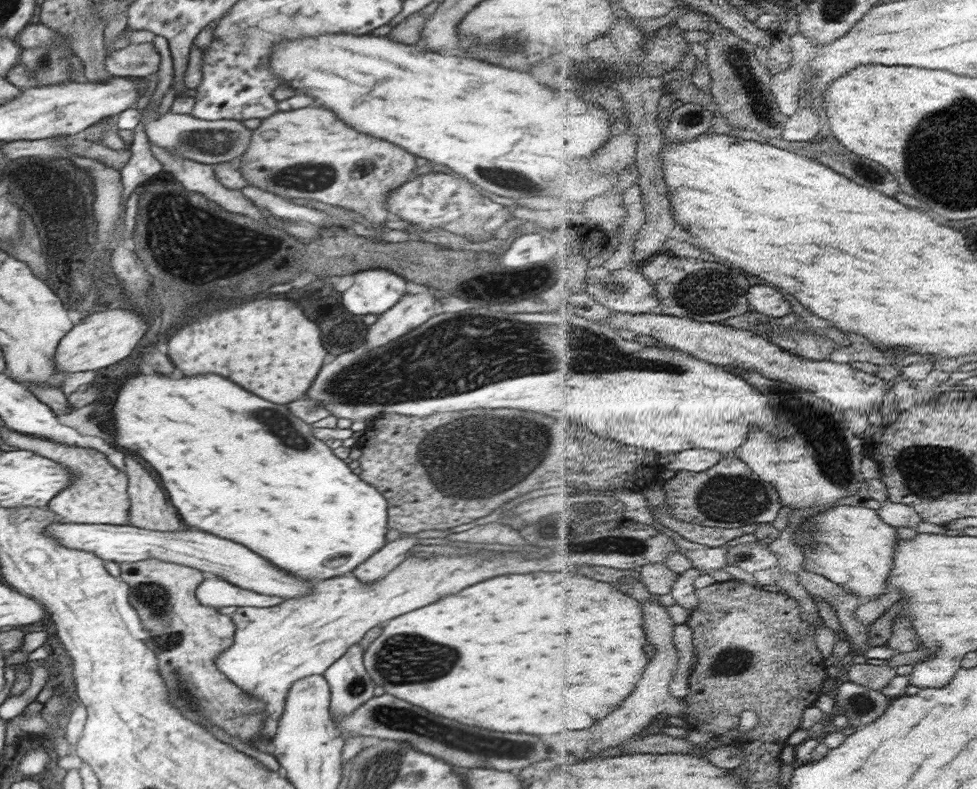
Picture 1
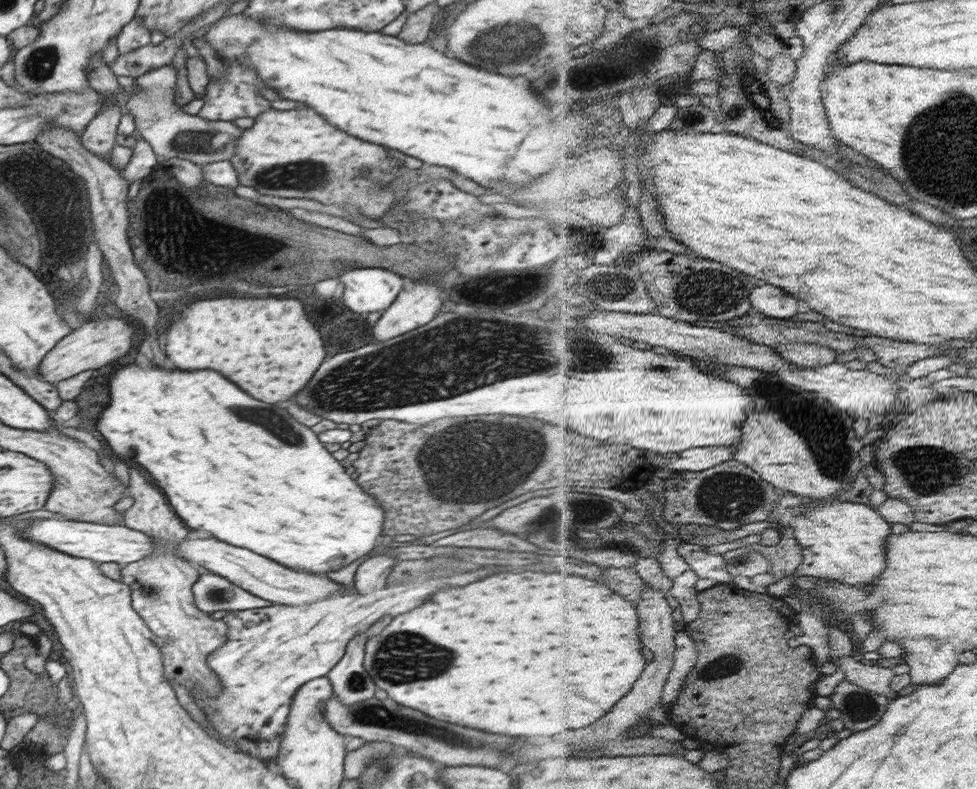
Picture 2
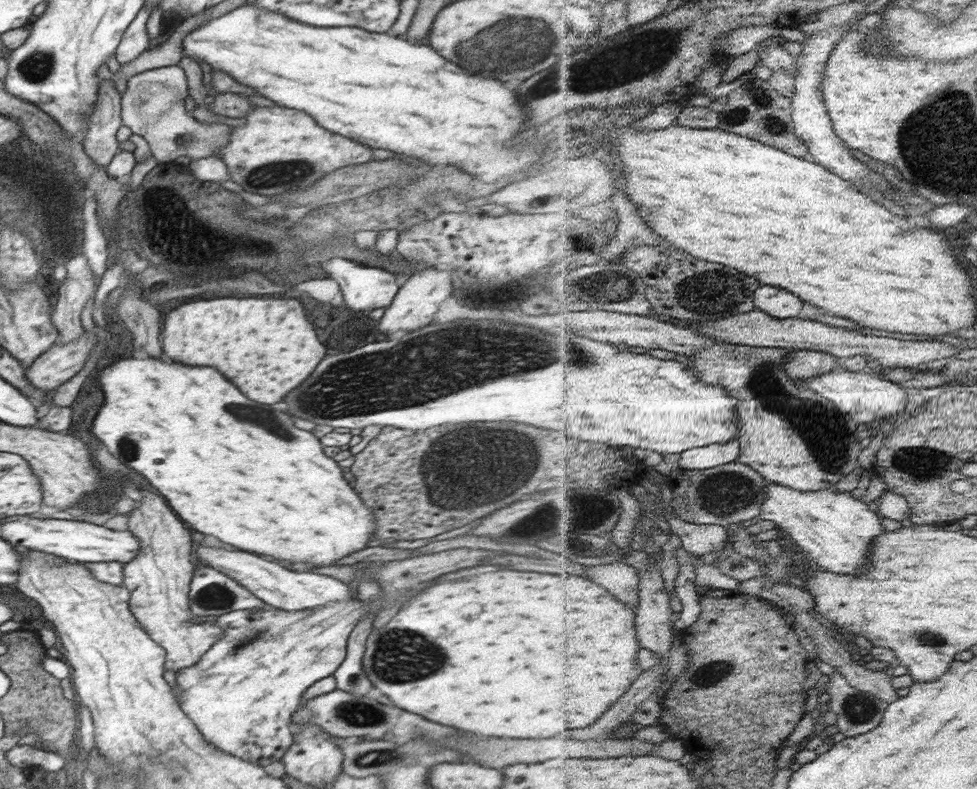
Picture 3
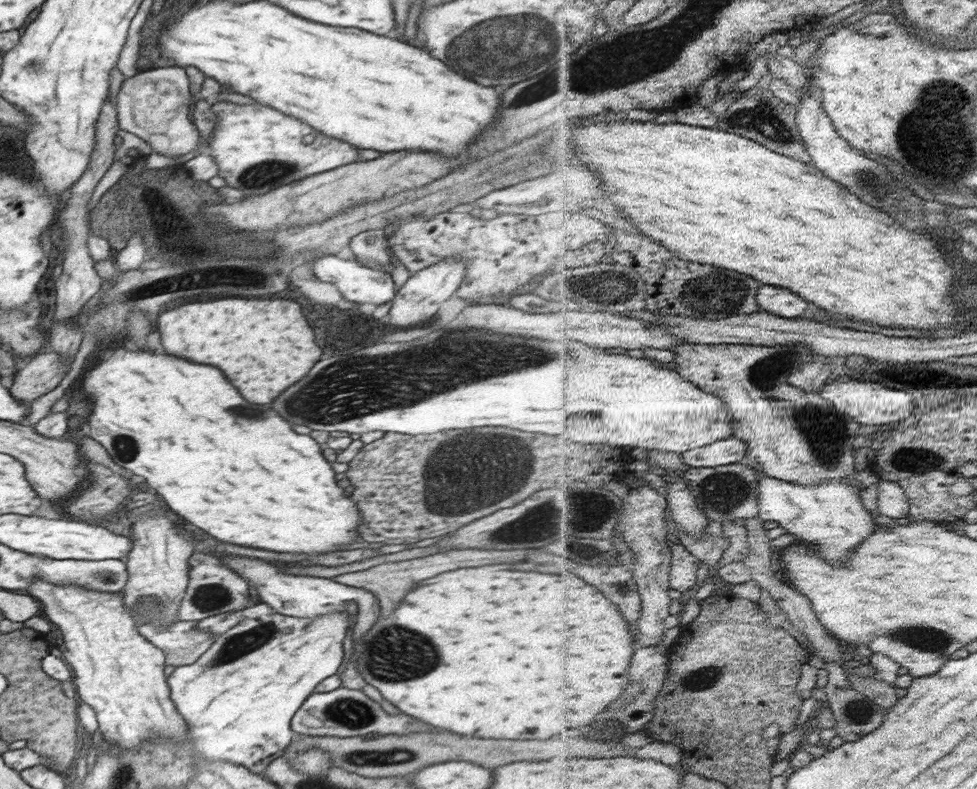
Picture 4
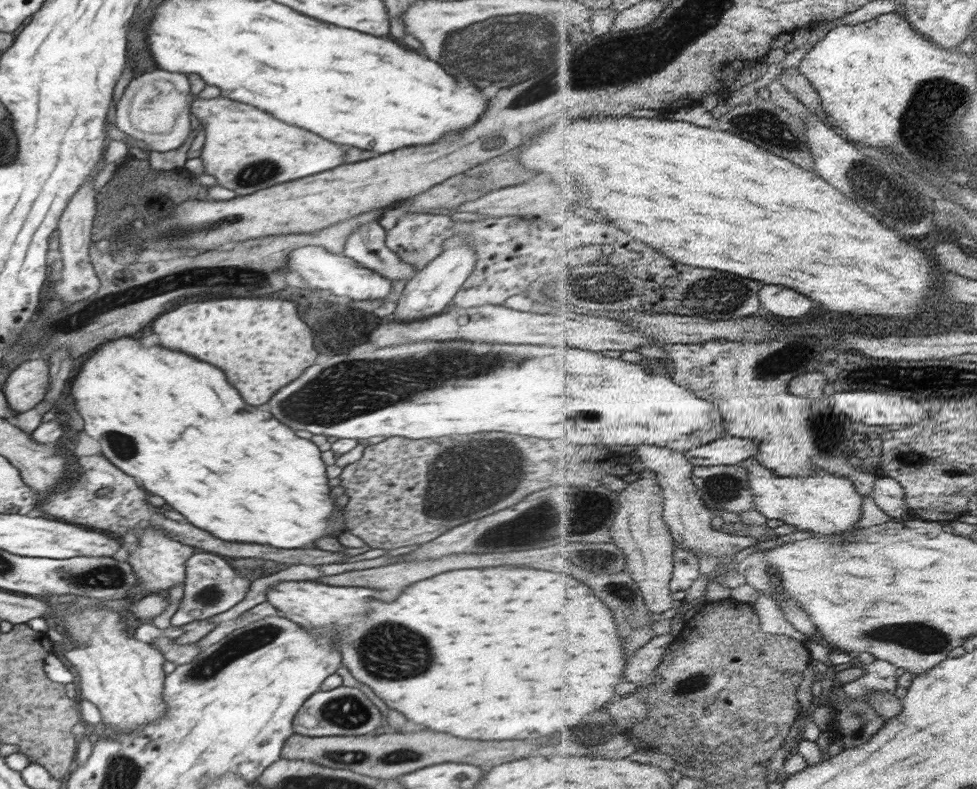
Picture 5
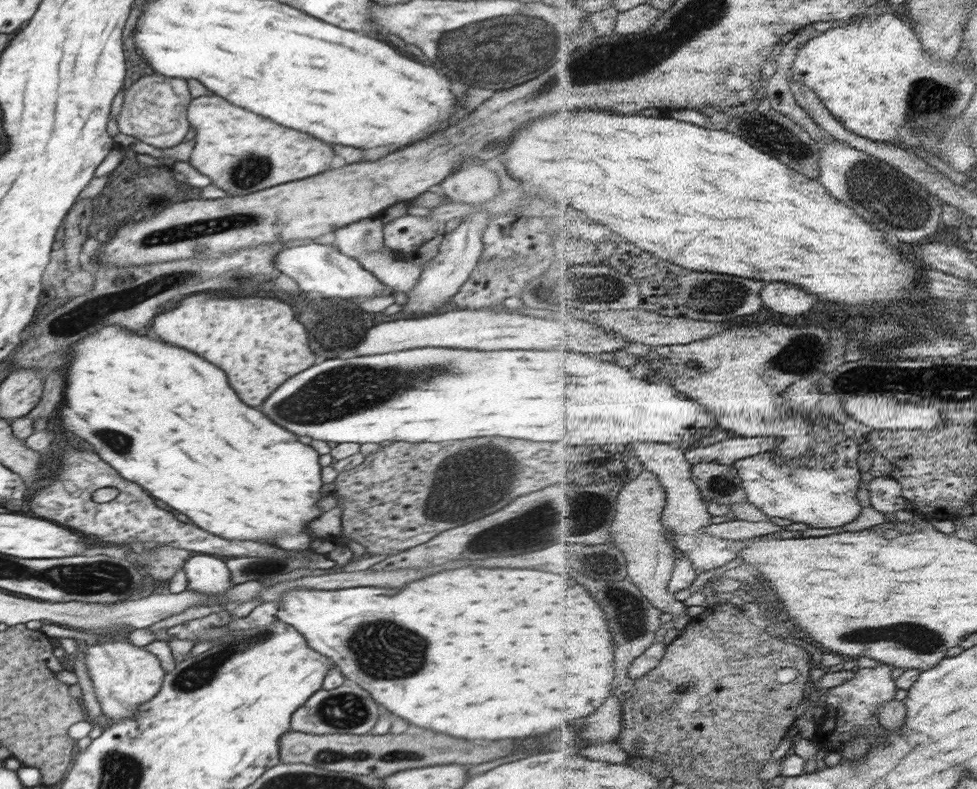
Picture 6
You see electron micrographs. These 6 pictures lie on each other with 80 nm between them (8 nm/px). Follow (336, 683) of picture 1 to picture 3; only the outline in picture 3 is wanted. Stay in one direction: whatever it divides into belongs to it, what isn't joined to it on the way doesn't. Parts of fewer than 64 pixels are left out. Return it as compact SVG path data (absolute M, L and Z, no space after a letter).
M364 617L355 625L347 640L347 653L342 664L332 676L336 679L337 688L344 692L364 696L373 687L369 676L366 676L362 668L362 656L364 656L366 641L373 629L374 618Z

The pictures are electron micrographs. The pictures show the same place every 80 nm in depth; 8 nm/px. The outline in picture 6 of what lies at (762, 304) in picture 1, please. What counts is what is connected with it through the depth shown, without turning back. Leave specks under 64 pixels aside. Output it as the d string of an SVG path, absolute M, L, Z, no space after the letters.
M772 282L766 286L766 304L776 313L798 316L814 308L818 302L818 296L810 294L808 290L800 286L792 286L788 282Z

